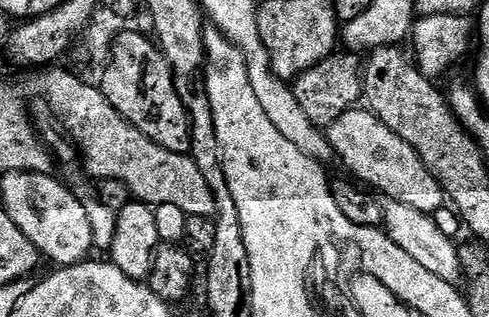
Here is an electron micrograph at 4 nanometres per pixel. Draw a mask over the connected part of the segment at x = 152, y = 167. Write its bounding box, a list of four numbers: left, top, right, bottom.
[37,67,217,217]

